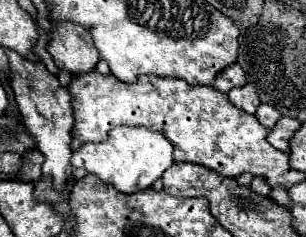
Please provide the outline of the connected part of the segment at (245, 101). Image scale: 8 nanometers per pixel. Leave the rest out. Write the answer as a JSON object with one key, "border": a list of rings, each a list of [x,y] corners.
{"border":[[[246,83],[244,87],[234,87],[232,91],[228,91],[228,99],[230,99],[230,103],[234,103],[234,107],[238,107],[246,113],[254,113],[256,107],[260,105],[258,93],[250,83]]]}

